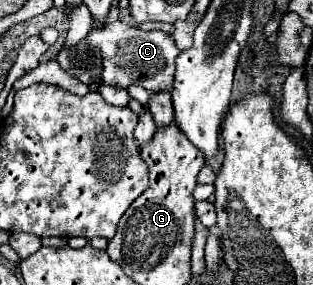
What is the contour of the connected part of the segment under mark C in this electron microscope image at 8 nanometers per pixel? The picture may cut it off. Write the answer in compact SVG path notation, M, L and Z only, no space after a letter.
M125 21L105 23L103 27L93 27L87 35L87 45L97 49L103 57L101 79L109 85L129 87L141 85L147 91L171 91L175 75L175 59L179 55L173 35L165 31L141 31Z

